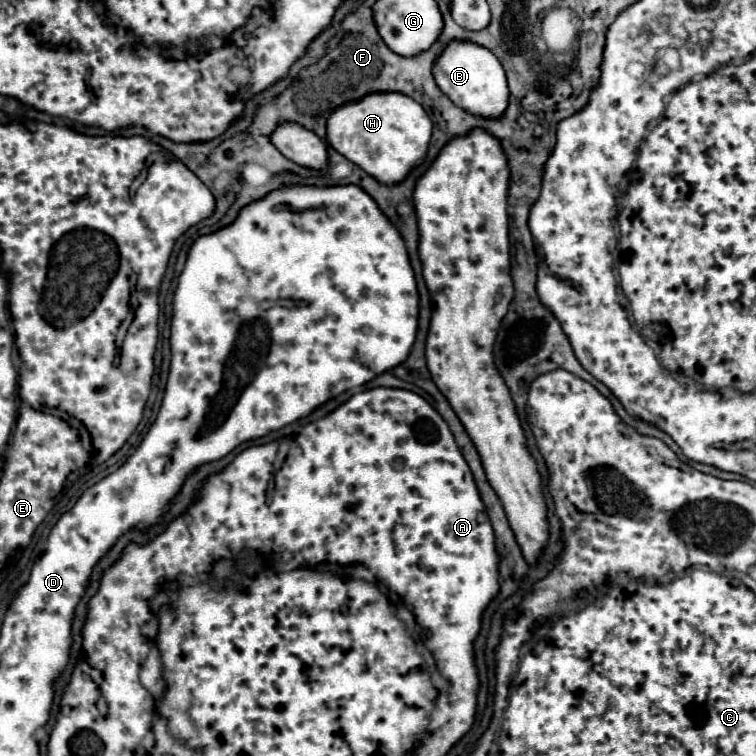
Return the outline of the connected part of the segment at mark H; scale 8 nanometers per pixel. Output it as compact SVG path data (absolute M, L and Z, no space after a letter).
M397 92L365 94L361 102L349 102L349 106L333 110L327 120L327 142L381 184L401 182L425 158L429 140L431 120L423 106Z

